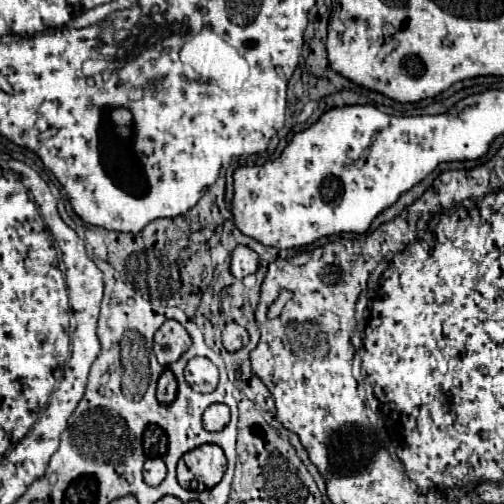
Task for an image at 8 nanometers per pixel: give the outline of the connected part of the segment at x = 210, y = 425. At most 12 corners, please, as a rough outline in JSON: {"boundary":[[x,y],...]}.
{"boundary":[[213,403],[203,413],[207,431],[221,431],[229,423],[229,407]]}

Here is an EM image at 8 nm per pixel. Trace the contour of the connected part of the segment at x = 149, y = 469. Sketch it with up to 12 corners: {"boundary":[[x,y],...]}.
{"boundary":[[147,459],[143,477],[157,487],[167,475],[163,459]]}

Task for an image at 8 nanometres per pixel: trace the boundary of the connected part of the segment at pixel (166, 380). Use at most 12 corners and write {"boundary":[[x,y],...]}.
{"boundary":[[163,369],[157,383],[157,399],[163,405],[173,403],[177,381],[171,369]]}

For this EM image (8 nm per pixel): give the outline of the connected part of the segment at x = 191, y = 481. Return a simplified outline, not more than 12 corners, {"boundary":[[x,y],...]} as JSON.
{"boundary":[[211,443],[187,451],[177,481],[193,491],[213,489],[227,469]]}

